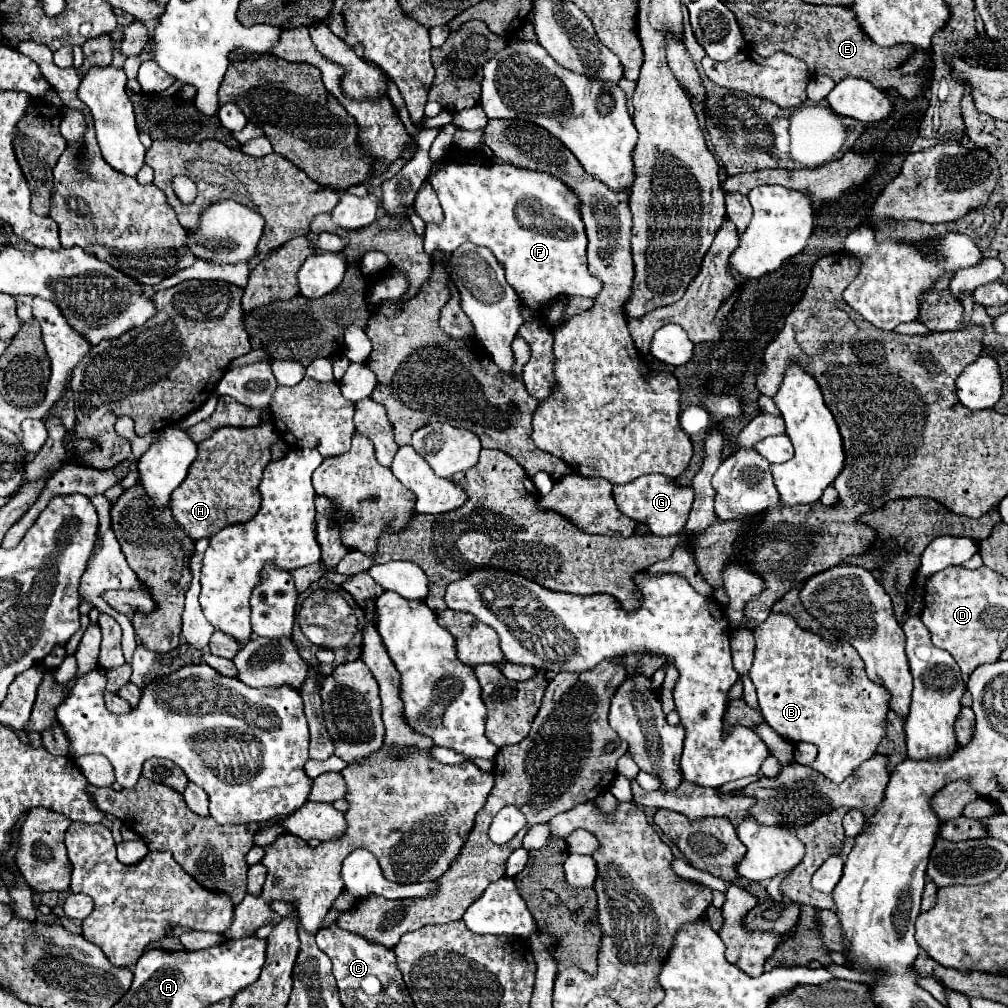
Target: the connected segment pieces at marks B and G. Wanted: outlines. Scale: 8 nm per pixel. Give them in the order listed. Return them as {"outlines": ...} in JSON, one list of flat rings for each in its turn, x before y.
{"outlines":[[[772,613,762,625,758,625,754,629,754,639,756,653,750,669,750,679,756,687,758,705,766,723,778,735,794,743,814,743,818,747,818,757,812,763,812,769,834,783,844,781,858,765,862,765,866,759,874,755,880,739,886,735,886,713,890,693,882,685,872,683,866,677,862,659,858,657,852,645,832,645,826,639,800,629,796,621,784,613]],[[644,475,626,485,614,485,614,499,624,515,648,523,654,535,666,537,666,535,678,535,686,525,694,501,694,491,692,487,678,487,672,479,664,475]]]}

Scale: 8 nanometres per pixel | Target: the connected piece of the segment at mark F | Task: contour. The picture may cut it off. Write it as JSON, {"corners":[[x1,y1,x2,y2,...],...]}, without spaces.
{"corners":[[440,163,428,177,432,189,436,191,444,219,440,223,426,223,424,231,424,251,434,253,442,251,446,257,466,241,476,245,486,245,492,249,496,259,506,269,506,281,512,285,516,295,526,307,540,309,546,301,558,295,580,295,596,297,602,289,602,281,592,277,586,269,586,231,578,211,578,197,568,189,560,179,530,171,518,169,510,163,494,165,460,165,460,163]]}

